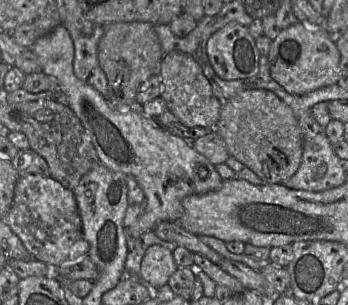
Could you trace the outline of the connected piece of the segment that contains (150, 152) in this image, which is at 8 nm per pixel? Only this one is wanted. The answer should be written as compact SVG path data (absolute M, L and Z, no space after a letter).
M60 24L50 33L40 36L32 46L32 51L38 57L42 72L54 78L58 89L67 96L68 107L79 118L90 136L100 162L110 170L133 176L144 192L147 206L137 220L125 228L127 240L139 238L147 231L153 230L161 221L176 221L183 213L182 200L186 196L206 194L221 187L223 179L215 169L215 165L197 152L190 142L160 126L156 118L146 116L138 107L112 107L94 87L74 75L74 45L64 25Z

